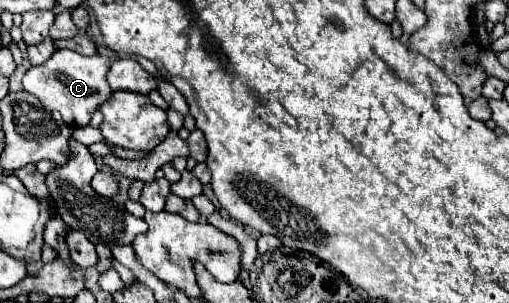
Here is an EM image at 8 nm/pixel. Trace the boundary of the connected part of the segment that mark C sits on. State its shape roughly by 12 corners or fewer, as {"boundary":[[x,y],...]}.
{"boundary":[[55,50],[23,88],[71,128],[111,96],[105,56]]}

